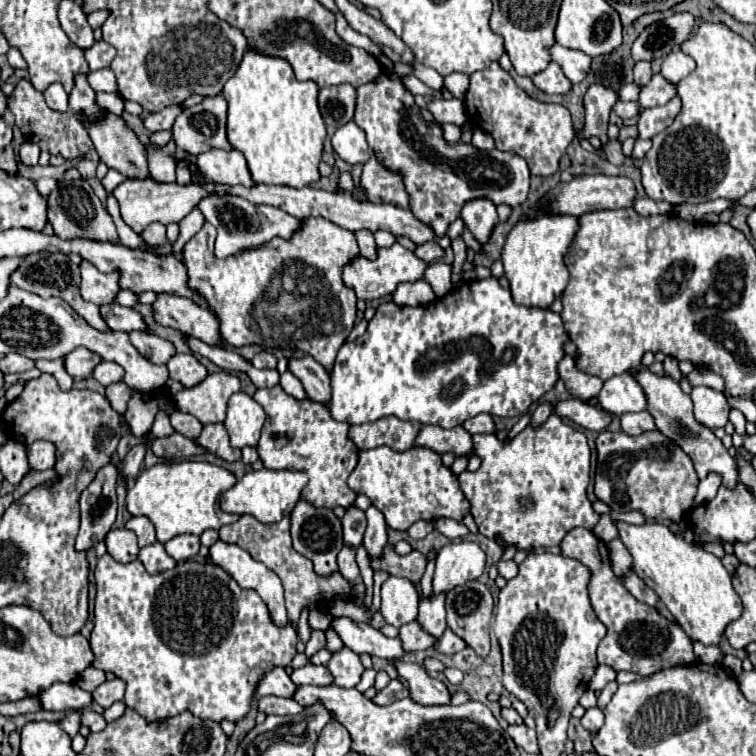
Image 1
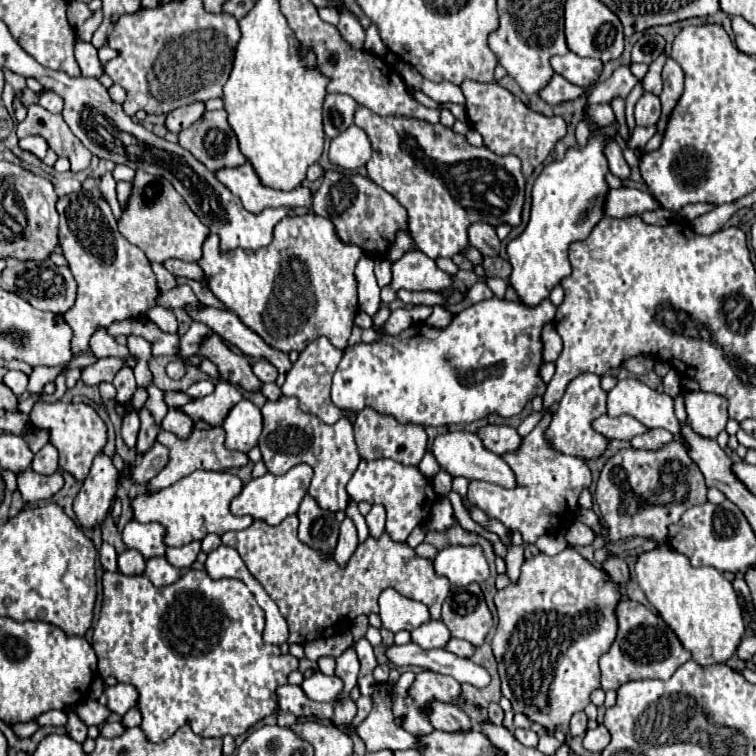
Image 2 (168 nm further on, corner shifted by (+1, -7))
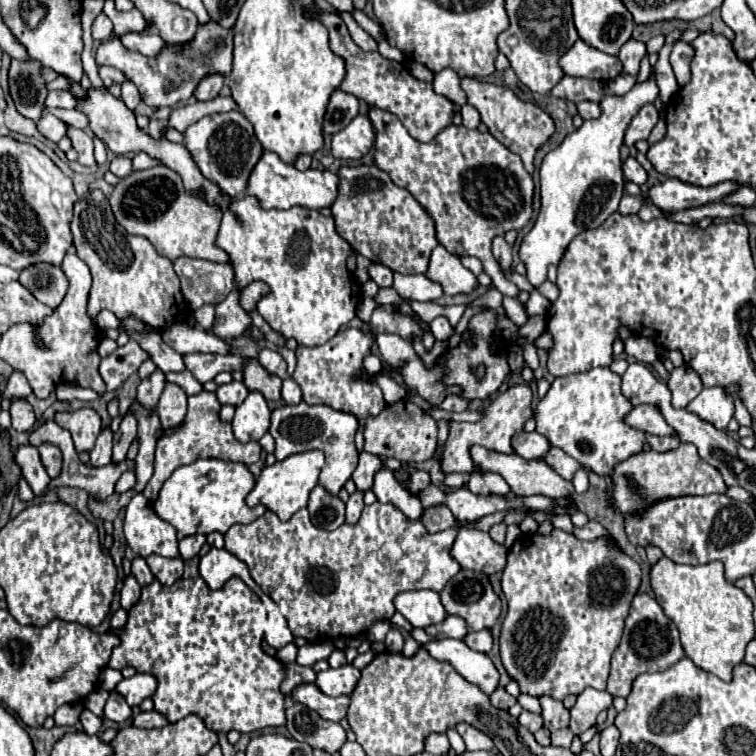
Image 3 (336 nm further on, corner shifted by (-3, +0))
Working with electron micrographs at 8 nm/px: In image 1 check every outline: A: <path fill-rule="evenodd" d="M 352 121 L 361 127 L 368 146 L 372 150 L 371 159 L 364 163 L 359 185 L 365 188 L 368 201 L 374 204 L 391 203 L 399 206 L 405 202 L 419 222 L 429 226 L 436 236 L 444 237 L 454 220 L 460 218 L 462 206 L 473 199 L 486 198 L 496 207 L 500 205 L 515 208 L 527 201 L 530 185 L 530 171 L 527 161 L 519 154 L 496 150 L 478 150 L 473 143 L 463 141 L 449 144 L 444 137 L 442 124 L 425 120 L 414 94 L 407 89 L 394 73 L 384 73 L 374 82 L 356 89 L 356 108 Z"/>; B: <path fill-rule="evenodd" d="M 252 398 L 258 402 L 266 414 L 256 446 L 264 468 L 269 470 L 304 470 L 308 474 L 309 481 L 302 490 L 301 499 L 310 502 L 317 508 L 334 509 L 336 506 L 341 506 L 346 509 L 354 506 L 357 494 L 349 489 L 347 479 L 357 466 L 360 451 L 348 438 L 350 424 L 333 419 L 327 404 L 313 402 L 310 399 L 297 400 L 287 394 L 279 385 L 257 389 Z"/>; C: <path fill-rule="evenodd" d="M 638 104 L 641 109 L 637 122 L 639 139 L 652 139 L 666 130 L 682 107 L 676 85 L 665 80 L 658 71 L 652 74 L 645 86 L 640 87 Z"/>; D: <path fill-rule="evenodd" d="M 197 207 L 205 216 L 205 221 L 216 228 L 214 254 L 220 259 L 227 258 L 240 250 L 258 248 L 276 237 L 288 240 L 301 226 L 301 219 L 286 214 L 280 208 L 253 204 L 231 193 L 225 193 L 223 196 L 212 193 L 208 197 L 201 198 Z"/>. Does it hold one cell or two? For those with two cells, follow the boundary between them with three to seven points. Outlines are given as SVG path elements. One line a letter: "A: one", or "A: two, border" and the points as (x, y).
A: two, border (374, 154), (378, 161), (400, 177), (404, 191), (408, 196), (409, 205)
B: one
C: two, border (676, 94), (664, 104), (641, 110)
D: one

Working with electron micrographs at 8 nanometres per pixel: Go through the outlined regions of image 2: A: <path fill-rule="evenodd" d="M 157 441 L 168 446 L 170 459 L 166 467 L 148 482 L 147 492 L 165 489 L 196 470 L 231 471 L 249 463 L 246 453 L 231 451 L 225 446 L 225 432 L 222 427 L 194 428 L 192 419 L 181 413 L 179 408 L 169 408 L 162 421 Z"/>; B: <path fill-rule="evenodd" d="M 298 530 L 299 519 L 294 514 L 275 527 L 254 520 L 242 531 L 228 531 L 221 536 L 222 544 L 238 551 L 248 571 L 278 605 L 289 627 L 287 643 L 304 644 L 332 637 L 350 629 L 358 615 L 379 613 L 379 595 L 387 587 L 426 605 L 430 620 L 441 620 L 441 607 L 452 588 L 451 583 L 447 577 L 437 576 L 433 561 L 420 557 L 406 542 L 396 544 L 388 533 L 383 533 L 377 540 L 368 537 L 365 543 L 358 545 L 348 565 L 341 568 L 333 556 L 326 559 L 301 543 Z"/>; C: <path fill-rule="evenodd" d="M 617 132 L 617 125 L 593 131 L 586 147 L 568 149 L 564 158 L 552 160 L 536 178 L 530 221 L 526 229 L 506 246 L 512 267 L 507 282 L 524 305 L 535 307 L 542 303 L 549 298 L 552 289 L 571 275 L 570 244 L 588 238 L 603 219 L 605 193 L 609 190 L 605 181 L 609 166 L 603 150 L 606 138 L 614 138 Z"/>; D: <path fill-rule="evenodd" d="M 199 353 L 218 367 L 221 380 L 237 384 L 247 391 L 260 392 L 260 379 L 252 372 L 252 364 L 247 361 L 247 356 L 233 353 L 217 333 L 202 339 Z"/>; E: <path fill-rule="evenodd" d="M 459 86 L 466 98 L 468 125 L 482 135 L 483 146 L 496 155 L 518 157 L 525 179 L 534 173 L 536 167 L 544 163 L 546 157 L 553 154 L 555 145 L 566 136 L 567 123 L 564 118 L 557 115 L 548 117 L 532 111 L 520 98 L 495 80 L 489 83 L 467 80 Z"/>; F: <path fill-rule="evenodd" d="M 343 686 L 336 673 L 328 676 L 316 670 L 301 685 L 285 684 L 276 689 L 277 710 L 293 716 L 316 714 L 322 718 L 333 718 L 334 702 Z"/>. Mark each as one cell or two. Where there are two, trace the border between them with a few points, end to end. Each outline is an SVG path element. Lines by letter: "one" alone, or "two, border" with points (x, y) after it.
A: two, border (194, 428), (186, 439), (179, 438), (173, 432), (161, 430)
B: one
C: one
D: one
E: one
F: two, border (299, 685), (309, 698), (333, 703)

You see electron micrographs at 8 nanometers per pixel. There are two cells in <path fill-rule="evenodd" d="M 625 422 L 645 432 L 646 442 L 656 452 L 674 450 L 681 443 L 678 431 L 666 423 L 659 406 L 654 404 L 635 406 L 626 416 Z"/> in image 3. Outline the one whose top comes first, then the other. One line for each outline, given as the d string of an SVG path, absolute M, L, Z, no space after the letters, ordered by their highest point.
M654 404L635 406L626 416L625 422L628 423L628 426L638 428L647 435L679 437L678 431L666 423L659 406Z
M652 434L646 435L646 442L651 450L660 453L674 450L681 443L679 437L657 436Z

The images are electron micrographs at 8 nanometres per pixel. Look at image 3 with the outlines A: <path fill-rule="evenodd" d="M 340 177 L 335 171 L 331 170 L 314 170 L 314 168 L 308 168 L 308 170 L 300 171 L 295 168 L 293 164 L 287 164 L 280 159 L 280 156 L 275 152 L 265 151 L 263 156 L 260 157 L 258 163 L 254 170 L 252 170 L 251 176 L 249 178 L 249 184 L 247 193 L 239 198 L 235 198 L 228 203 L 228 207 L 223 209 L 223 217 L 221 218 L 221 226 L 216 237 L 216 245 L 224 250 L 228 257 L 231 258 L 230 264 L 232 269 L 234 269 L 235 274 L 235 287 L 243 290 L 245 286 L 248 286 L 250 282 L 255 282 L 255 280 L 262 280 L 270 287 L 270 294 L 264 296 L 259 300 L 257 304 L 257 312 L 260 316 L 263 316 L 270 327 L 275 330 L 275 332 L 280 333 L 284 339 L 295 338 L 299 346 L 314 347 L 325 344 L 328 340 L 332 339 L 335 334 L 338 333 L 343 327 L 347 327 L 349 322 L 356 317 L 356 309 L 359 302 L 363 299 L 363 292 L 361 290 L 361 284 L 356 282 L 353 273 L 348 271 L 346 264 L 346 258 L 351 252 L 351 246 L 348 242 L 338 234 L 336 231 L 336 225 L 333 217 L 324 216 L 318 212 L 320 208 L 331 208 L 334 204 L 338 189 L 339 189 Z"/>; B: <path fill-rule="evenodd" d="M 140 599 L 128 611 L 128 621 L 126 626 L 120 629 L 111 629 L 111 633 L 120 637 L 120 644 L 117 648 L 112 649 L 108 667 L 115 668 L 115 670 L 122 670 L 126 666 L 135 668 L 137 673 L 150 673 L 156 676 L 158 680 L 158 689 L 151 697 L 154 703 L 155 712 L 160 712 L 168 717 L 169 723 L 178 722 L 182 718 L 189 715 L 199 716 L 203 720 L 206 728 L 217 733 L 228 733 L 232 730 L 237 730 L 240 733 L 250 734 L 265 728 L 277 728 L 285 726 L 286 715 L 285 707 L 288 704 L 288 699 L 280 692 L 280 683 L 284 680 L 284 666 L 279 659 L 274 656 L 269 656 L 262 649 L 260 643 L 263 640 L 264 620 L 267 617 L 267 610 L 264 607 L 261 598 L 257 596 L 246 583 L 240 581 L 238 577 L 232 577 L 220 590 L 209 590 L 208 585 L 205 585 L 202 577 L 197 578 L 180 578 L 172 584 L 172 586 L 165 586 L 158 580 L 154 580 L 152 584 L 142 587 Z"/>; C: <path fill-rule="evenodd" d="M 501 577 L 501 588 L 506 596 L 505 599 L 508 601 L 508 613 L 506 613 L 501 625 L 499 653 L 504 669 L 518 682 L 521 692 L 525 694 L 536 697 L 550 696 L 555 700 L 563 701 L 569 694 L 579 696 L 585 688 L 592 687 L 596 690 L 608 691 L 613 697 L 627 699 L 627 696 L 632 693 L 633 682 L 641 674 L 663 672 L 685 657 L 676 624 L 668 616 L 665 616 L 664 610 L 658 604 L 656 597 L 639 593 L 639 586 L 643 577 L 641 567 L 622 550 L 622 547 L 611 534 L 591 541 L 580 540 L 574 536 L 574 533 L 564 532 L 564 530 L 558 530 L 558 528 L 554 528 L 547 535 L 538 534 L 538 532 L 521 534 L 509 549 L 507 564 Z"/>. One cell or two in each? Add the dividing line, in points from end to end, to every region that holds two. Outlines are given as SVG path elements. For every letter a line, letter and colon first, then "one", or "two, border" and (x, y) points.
A: two, border (246, 194), (253, 195), (265, 208), (286, 209), (293, 206), (305, 206), (318, 210)
B: one
C: two, border (638, 593), (631, 600), (620, 640), (610, 656), (610, 669), (606, 681), (607, 690)

